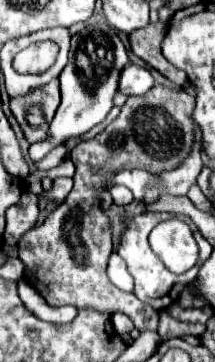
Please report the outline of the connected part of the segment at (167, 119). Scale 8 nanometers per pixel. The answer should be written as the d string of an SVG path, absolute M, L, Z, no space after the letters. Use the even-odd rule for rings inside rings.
M154 86L142 96L130 96L126 104L120 108L120 114L116 120L112 120L104 132L94 136L92 140L82 140L72 152L70 160L76 164L76 174L74 174L74 188L66 196L62 204L46 218L42 226L32 228L22 236L18 242L20 250L20 260L26 266L26 276L24 280L50 304L50 306L64 306L72 304L78 310L92 308L102 314L114 314L116 310L128 314L134 320L134 326L142 330L158 330L158 312L140 302L134 294L126 294L118 290L114 284L110 284L106 276L106 264L112 254L112 234L110 234L110 222L108 218L102 218L102 208L100 208L100 198L98 190L106 188L106 182L120 170L134 170L142 168L152 174L158 174L162 170L174 170L176 164L180 164L192 150L192 128L196 126L192 122L192 106L194 98L188 96L184 90L174 90L168 86Z

